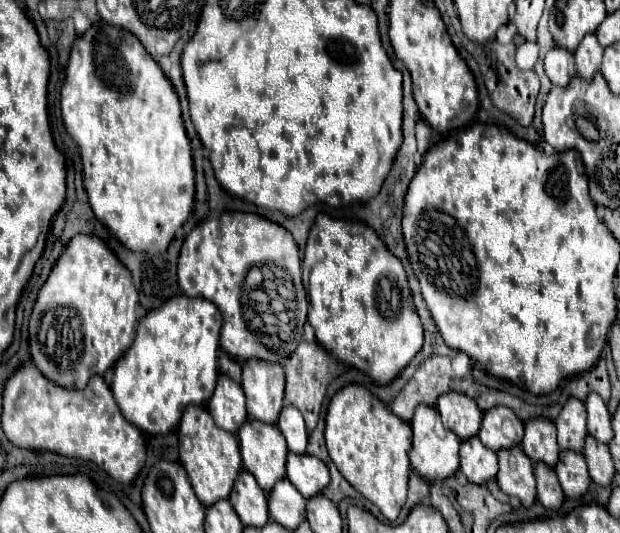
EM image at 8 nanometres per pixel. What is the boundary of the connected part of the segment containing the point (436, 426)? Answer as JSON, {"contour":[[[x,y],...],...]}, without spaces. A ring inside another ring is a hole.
{"contour":[[[420,405],[416,409],[414,419],[412,419],[410,425],[412,425],[412,431],[414,431],[414,447],[410,451],[412,469],[420,477],[426,477],[430,481],[452,477],[458,471],[458,467],[460,467],[460,461],[458,461],[460,437],[456,437],[456,433],[452,433],[450,429],[442,429],[438,409],[436,407],[428,407],[428,405]]]}

